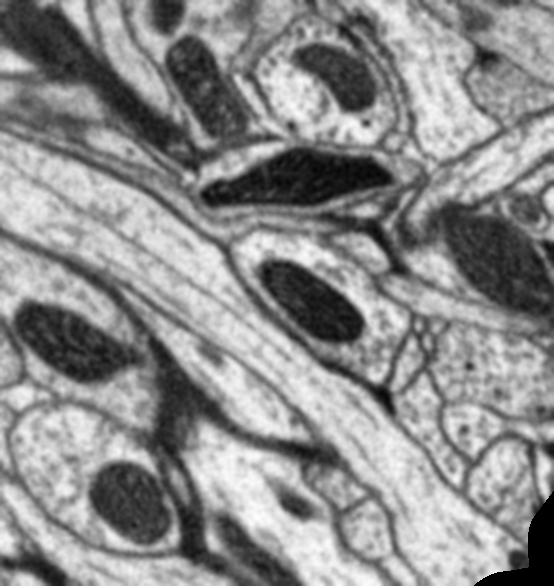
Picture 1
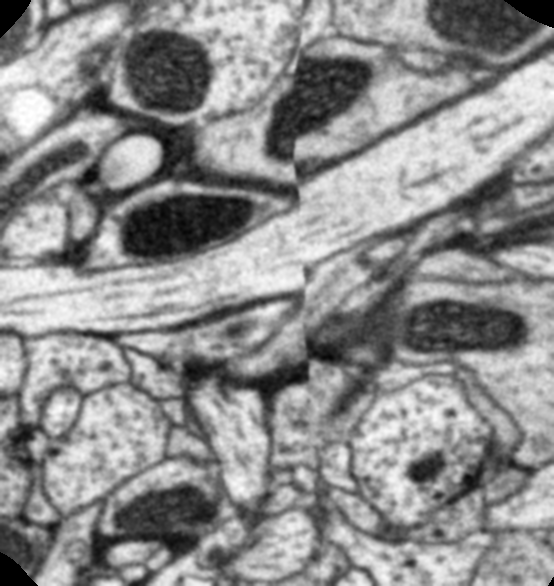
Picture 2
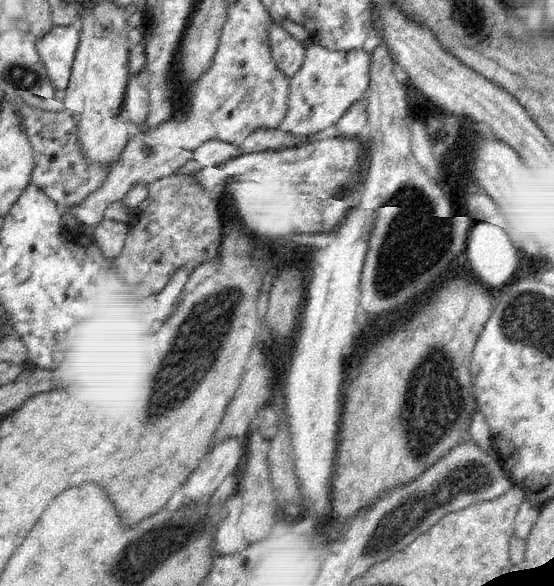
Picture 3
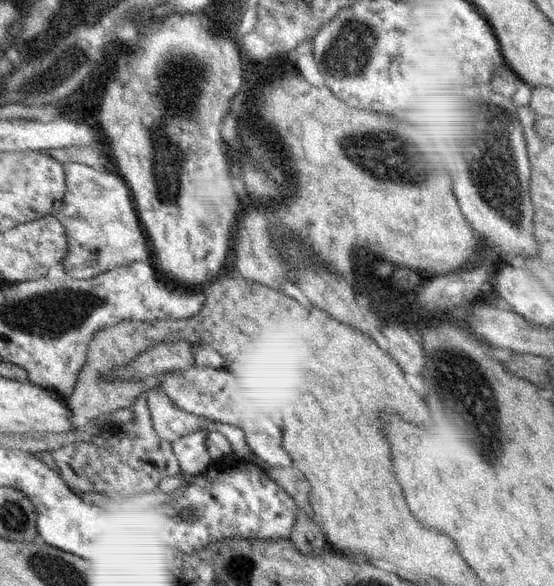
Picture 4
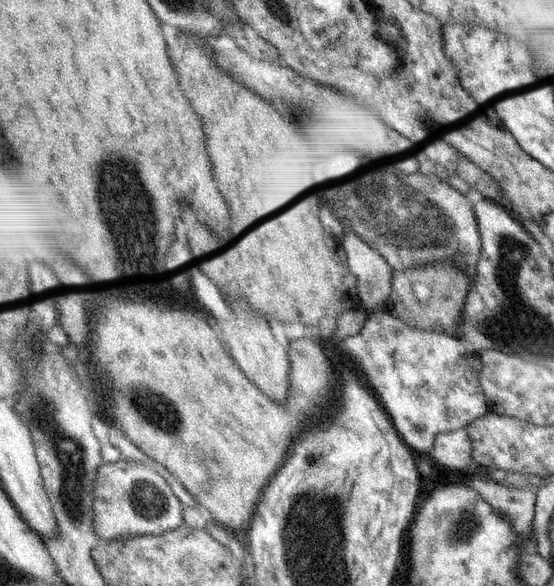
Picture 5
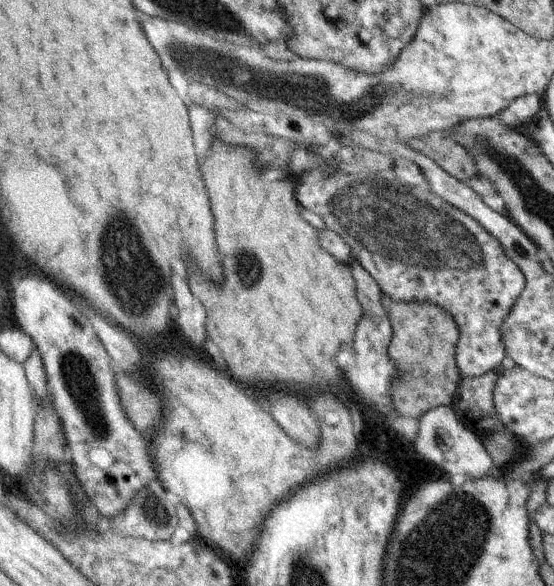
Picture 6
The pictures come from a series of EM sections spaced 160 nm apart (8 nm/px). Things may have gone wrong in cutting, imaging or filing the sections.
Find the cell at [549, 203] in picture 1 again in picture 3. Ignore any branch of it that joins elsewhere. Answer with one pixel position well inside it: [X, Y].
[57, 49]

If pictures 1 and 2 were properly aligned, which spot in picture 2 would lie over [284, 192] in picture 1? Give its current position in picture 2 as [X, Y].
[359, 342]

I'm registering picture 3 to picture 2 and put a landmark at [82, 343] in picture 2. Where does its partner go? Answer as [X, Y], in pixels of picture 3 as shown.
[346, 108]

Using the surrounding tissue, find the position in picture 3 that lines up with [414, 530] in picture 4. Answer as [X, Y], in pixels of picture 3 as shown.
[78, 473]

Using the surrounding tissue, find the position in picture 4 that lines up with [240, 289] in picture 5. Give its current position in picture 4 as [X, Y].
[308, 278]

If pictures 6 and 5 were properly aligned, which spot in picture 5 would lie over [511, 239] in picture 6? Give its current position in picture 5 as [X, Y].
[507, 227]

